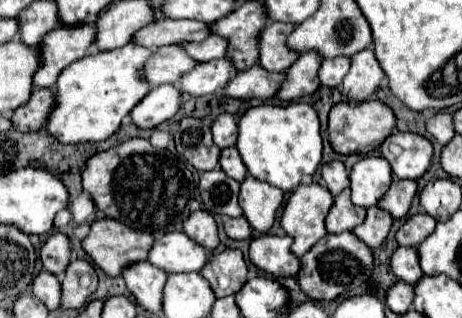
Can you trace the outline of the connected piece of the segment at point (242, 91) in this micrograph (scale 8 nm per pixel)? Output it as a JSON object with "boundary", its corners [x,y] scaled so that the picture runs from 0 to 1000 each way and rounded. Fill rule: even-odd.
{"boundary":[[[550,204],[537,223],[515,223],[489,267],[489,299],[506,311],[589,311],[610,274],[619,230],[580,230]]]}

